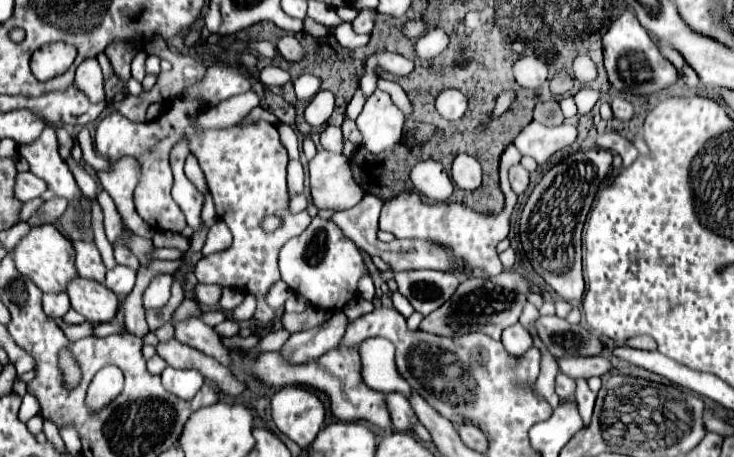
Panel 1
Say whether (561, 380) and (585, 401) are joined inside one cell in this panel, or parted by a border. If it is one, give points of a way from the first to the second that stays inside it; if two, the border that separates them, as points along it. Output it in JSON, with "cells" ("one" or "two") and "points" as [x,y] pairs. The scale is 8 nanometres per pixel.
{"cells":"two","points":[[574,399],[577,387],[576,380]]}

